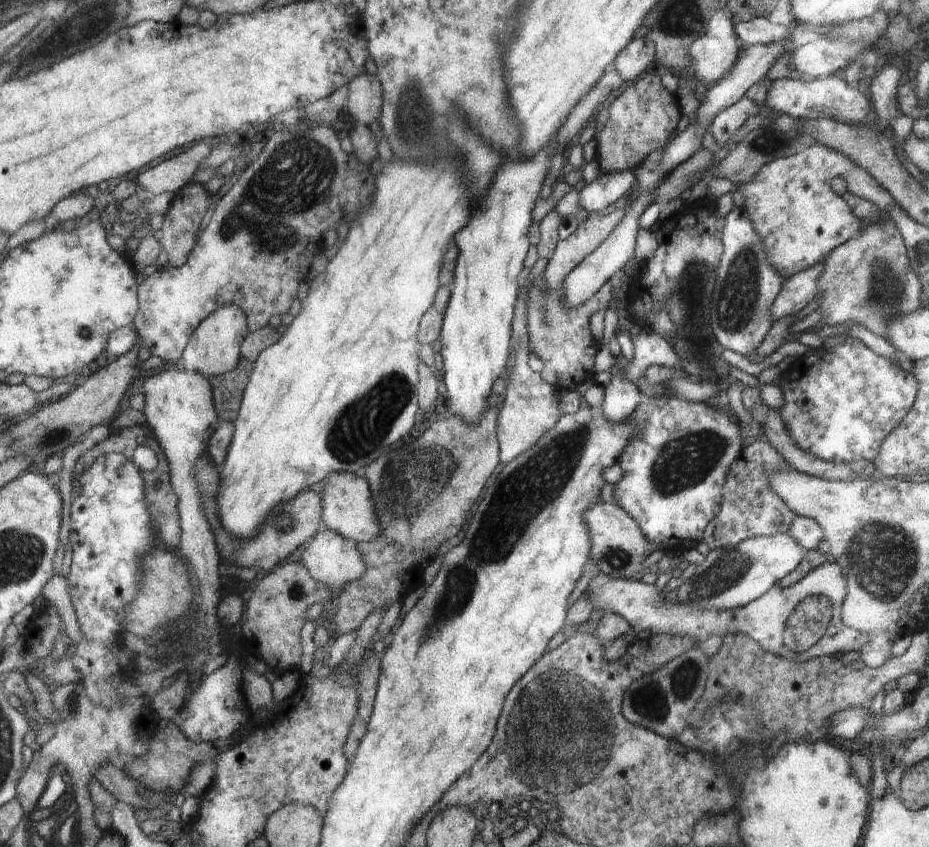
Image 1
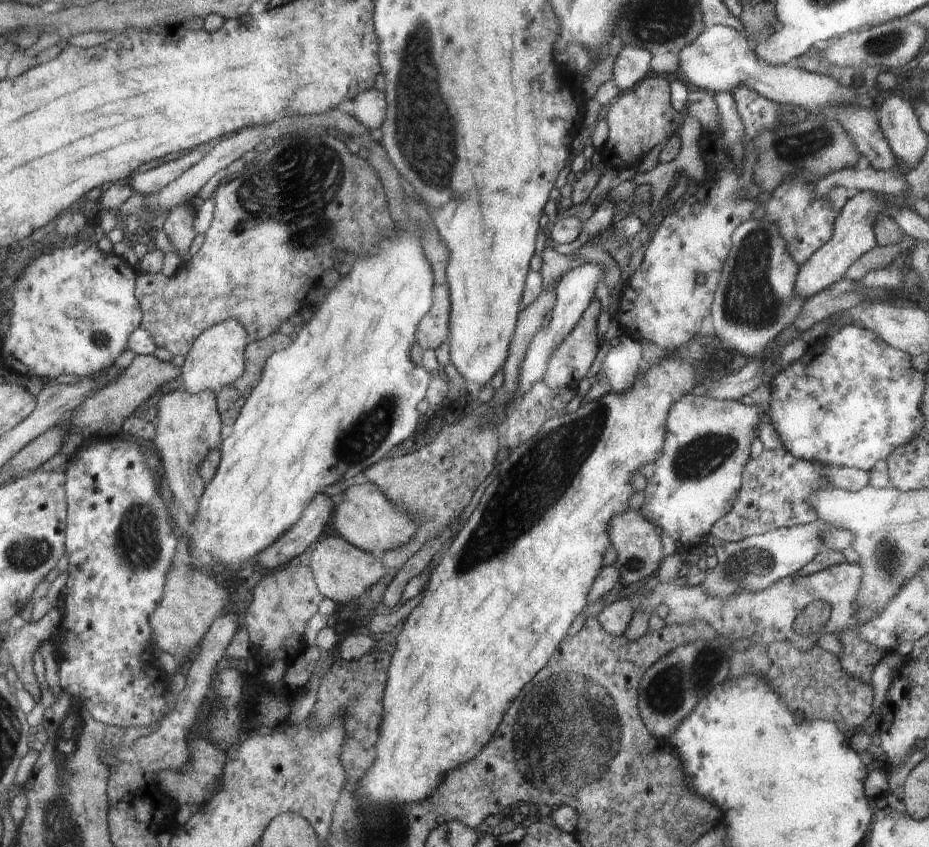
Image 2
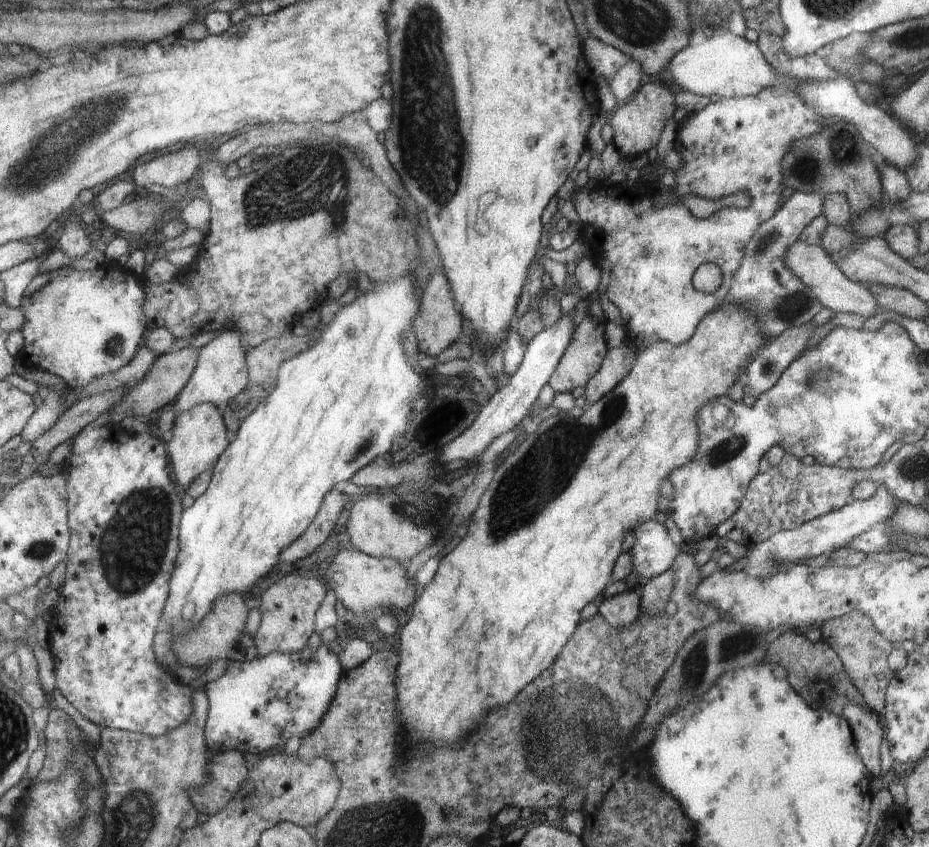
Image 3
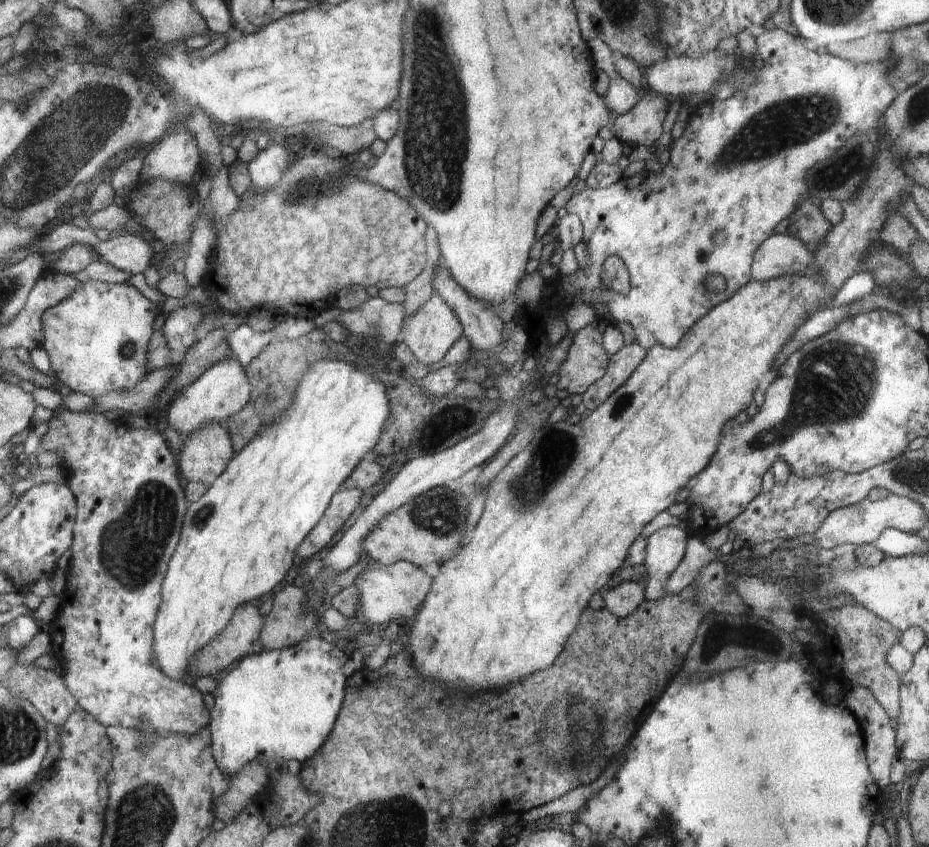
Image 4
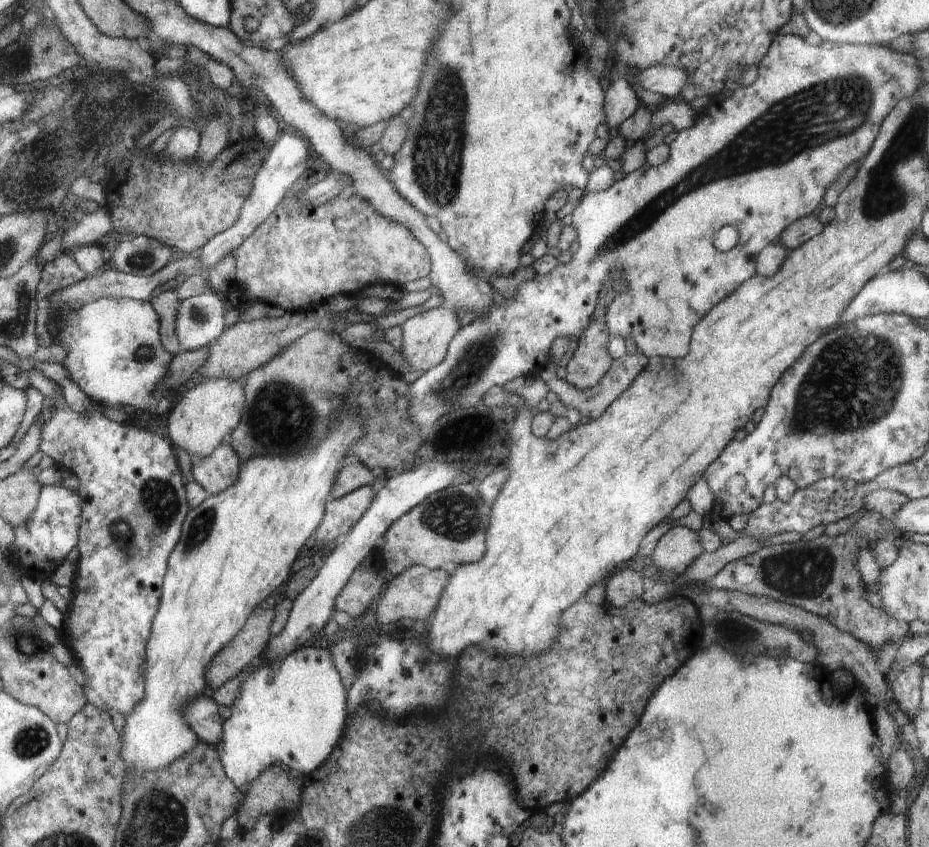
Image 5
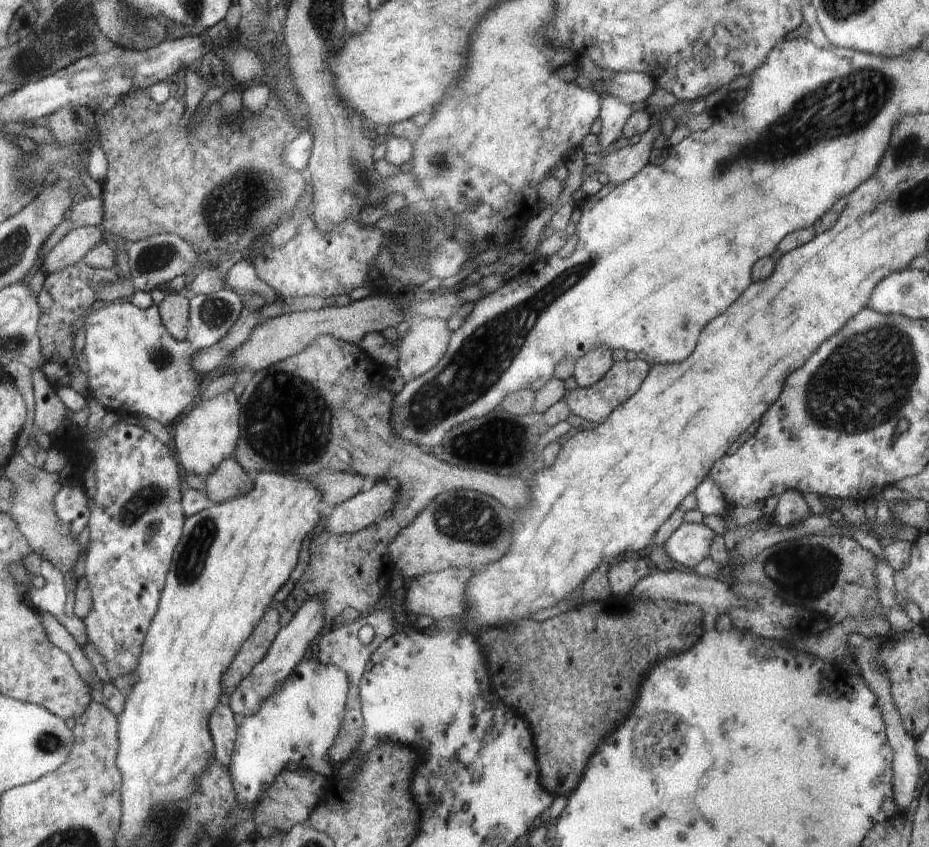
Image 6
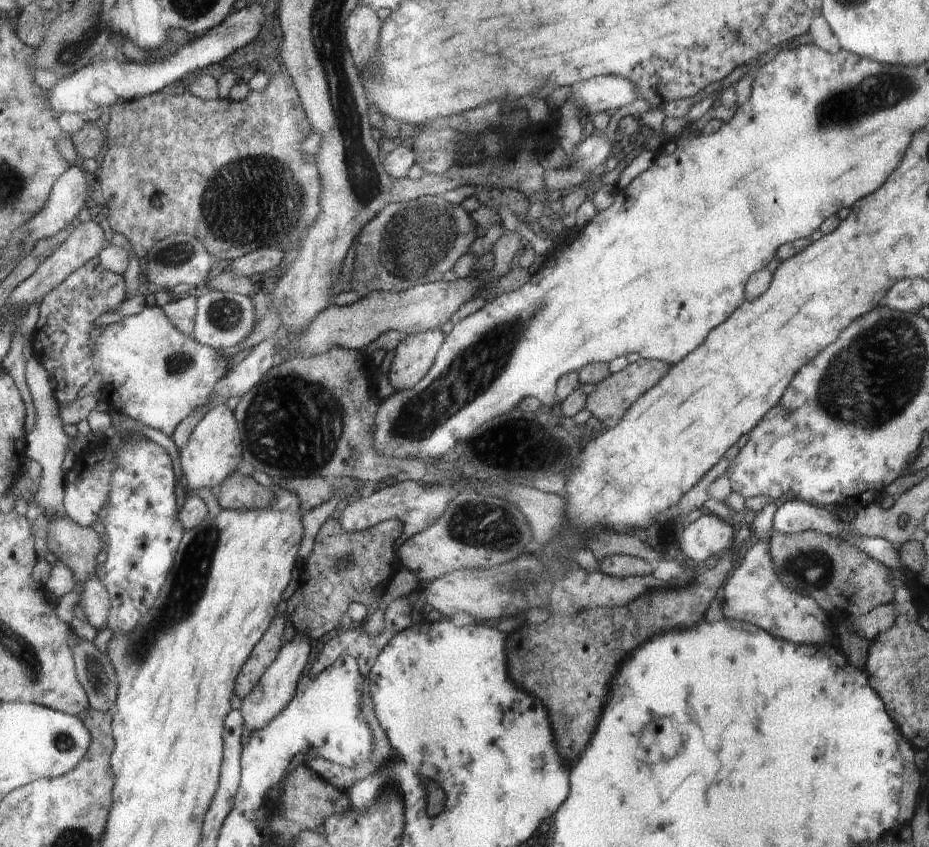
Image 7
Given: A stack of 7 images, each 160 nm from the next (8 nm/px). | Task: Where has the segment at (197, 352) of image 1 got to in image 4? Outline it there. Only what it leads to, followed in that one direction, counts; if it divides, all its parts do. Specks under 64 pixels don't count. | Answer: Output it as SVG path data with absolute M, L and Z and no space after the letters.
M234 356L210 366L190 388L182 388L178 398L172 402L168 414L169 428L177 430L181 436L192 434L202 424L221 424L238 414L246 407L252 394L252 386L248 383L245 369Z

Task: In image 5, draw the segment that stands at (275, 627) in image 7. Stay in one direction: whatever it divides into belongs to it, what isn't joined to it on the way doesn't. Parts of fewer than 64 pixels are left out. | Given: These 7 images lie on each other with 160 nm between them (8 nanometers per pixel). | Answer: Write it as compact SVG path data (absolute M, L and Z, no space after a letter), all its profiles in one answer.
M266 606L254 608L242 631L225 645L210 662L210 667L206 668L205 679L210 691L216 691L226 680L234 679L236 674L240 675L254 658L266 650L274 620L274 610Z

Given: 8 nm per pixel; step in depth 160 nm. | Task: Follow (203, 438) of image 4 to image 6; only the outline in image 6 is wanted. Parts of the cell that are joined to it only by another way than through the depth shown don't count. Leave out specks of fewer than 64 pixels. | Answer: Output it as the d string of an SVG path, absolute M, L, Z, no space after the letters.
M222 460L210 476L204 478L206 495L214 503L225 502L252 492L252 478L232 460Z

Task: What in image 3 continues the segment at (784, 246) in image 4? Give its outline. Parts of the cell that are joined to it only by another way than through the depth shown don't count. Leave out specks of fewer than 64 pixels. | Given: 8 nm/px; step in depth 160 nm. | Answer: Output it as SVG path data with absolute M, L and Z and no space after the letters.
M800 240L791 244L785 252L785 265L807 286L822 306L836 313L854 313L868 318L872 316L877 302L862 283L851 281L834 263L830 255L820 246Z

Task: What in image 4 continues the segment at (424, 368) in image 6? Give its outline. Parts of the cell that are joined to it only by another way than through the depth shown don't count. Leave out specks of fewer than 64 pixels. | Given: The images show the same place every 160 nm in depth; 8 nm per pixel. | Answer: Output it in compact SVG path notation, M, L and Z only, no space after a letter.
M434 292L432 298L416 314L412 314L404 320L404 326L401 327L400 333L401 340L422 364L429 366L432 363L442 361L446 352L462 336L461 322L458 322L456 316L454 310L446 304L446 300L438 292Z

